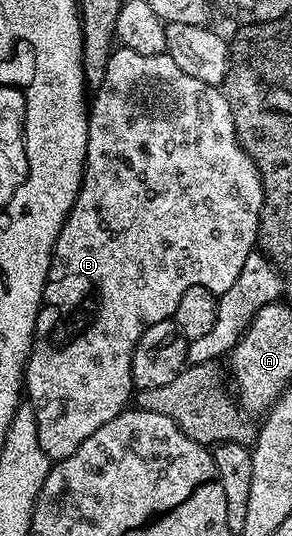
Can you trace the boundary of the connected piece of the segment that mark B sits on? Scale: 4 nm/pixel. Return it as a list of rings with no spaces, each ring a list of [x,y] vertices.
[[[122,47],[116,48],[105,67],[105,79],[101,79],[99,88],[94,90],[93,96],[89,101],[89,112],[87,114],[87,163],[83,167],[83,182],[77,191],[77,199],[67,213],[65,223],[61,227],[61,235],[57,235],[57,243],[51,247],[51,266],[47,272],[47,281],[43,285],[43,303],[39,307],[31,353],[27,357],[25,397],[35,409],[35,414],[37,415],[37,439],[41,439],[41,451],[45,451],[45,455],[51,458],[52,462],[57,462],[69,455],[73,455],[73,451],[77,451],[77,447],[81,447],[81,443],[85,443],[85,439],[89,439],[89,435],[93,435],[93,431],[97,431],[97,427],[105,427],[105,423],[109,423],[109,419],[113,419],[117,414],[128,408],[129,402],[133,397],[131,360],[133,359],[135,345],[141,339],[143,330],[153,327],[153,323],[161,323],[174,318],[177,311],[177,303],[181,303],[181,295],[185,295],[185,291],[189,287],[200,285],[205,287],[205,291],[216,295],[229,291],[229,287],[233,287],[233,282],[237,280],[237,275],[241,275],[241,267],[245,264],[245,259],[249,259],[249,255],[256,248],[259,237],[259,212],[262,206],[263,184],[259,179],[259,172],[254,163],[251,162],[247,153],[240,148],[239,141],[235,138],[235,128],[233,127],[233,119],[226,96],[218,88],[201,83],[197,79],[193,79],[191,75],[185,75],[185,71],[181,71],[179,61],[170,52],[158,53],[157,55],[137,55],[137,51],[129,51]]]

